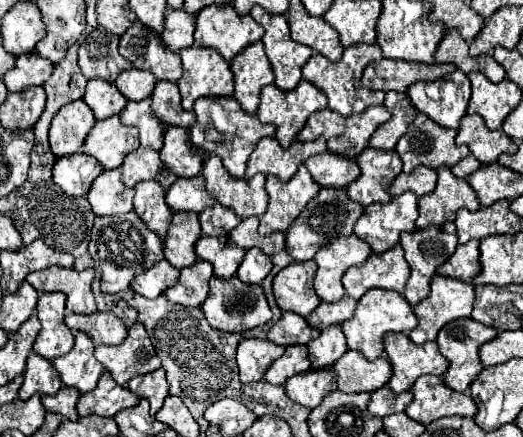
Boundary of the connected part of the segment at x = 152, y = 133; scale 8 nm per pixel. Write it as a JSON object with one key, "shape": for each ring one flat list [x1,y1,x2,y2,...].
{"shape":[[144,99,144,101,128,101,126,109,120,113,120,119,124,125,134,125,140,131,140,143,142,147,152,147,156,151,160,151,160,147,164,145,164,125,160,123,160,119,156,119,154,111,150,109,152,99]]}

